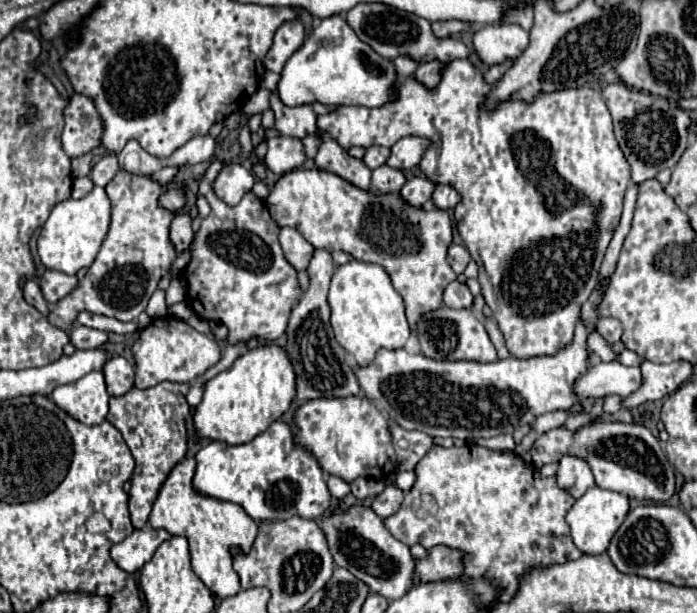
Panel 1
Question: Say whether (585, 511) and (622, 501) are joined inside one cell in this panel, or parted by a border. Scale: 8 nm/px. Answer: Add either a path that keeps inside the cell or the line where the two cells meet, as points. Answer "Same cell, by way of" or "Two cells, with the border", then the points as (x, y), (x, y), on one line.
Same cell, by way of (600, 515)

